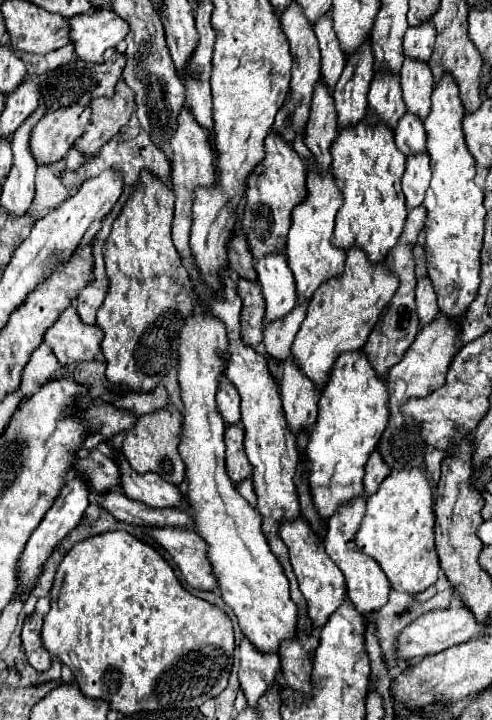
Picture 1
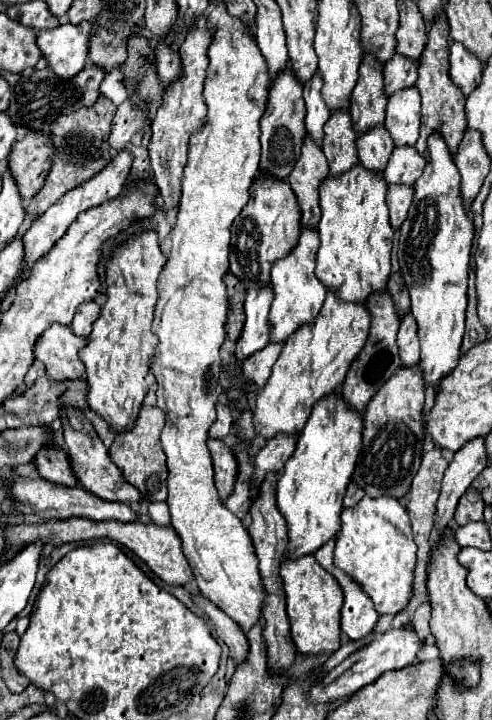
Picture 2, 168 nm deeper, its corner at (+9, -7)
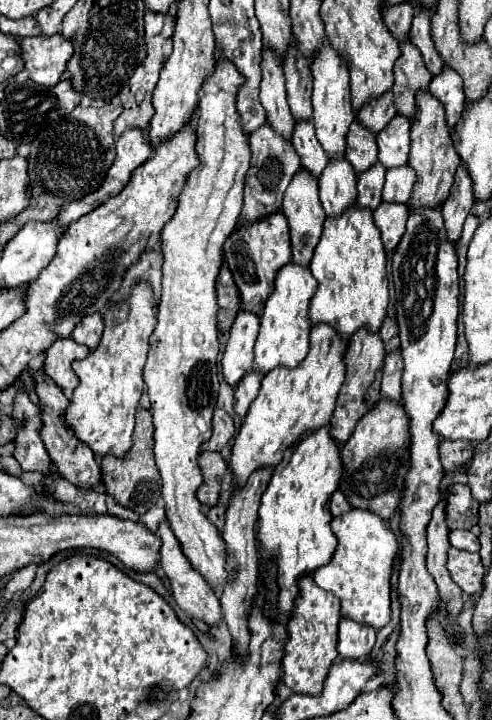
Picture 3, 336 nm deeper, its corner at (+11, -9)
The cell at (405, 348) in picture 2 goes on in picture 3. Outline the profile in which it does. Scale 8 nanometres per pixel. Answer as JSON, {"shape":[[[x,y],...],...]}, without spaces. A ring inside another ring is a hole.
{"shape":[[[400,348],[392,350],[384,362],[384,378],[382,378],[382,400],[378,400],[364,418],[356,424],[356,430],[342,446],[344,472],[340,480],[340,490],[346,500],[354,508],[366,508],[388,520],[402,500],[404,478],[410,466],[410,434],[408,434],[408,416],[404,414],[404,406],[398,400],[402,394],[402,354]]]}

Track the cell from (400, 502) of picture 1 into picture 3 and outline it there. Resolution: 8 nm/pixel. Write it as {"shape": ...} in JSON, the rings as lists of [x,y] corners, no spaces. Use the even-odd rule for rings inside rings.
{"shape":[[[352,508],[348,514],[340,514],[332,520],[332,532],[338,538],[338,548],[332,560],[314,572],[314,582],[340,598],[342,616],[370,624],[376,630],[386,626],[390,622],[392,566],[400,550],[390,524],[368,510]]]}

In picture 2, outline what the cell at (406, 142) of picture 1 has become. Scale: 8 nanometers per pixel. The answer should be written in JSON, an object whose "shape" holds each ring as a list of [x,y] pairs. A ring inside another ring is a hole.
{"shape":[[[396,148],[390,156],[390,162],[384,170],[384,180],[388,184],[406,184],[414,186],[414,180],[422,176],[426,162],[414,148]]]}

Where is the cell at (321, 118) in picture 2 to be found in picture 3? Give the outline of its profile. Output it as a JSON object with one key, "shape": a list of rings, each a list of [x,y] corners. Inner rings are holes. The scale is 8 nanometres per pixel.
{"shape":[[[312,120],[296,122],[292,144],[300,154],[302,168],[310,170],[314,176],[320,176],[328,164],[328,156],[324,154],[324,148],[320,148],[320,142],[316,142],[316,128],[312,126]]]}

